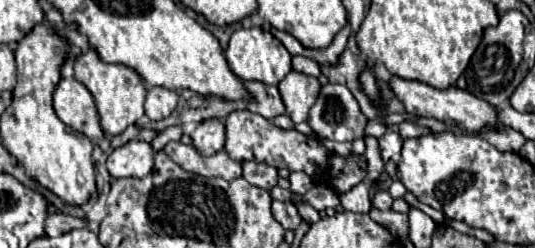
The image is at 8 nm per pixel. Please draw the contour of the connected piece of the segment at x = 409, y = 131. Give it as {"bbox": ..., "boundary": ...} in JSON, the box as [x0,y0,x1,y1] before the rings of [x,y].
{"bbox":[399,122,431,138],"boundary":[[[403,122],[403,124],[399,124],[399,130],[401,130],[401,138],[415,138],[415,136],[429,134],[429,132],[431,132],[431,130],[421,128],[421,126],[413,124],[413,122]]]}

